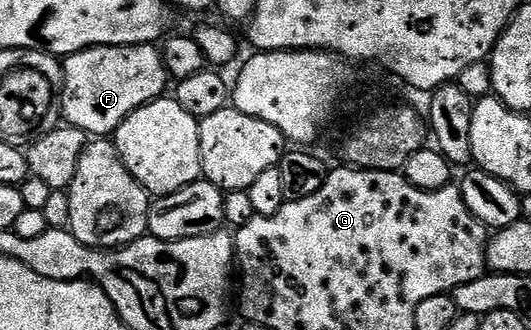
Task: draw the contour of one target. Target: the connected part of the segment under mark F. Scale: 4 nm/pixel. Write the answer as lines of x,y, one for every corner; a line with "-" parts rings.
156,44
100,45
98,49
84,49
64,58
63,72
62,118
97,139
116,134
127,115
148,101
158,100
171,85
165,59

